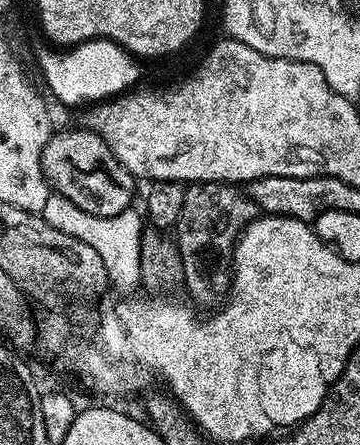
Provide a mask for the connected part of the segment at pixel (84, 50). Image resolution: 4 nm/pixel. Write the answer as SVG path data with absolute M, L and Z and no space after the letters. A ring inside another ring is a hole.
M88 38L68 49L71 50L56 53L43 40L35 39L29 53L40 76L45 79L44 86L71 109L117 94L142 78L143 71L133 59L134 54L112 38Z

